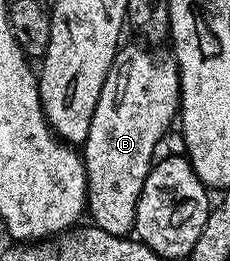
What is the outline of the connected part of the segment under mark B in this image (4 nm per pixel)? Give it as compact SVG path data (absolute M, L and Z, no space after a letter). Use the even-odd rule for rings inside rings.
M140 42L135 43L125 43L116 49L116 57L100 91L98 106L94 106L94 118L90 118L90 134L86 134L82 145L84 169L88 179L87 215L92 215L91 223L95 227L115 236L128 236L135 229L138 198L157 155L156 147L167 134L168 127L171 124L173 127L180 110L180 72L176 68L175 56L167 51L155 56L151 47Z

